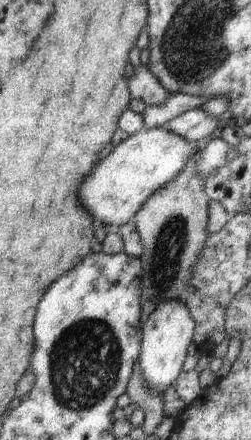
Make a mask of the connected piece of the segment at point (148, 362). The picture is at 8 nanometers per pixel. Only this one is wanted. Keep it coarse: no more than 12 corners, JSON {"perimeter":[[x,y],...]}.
{"perimeter":[[183,300],[157,305],[142,326],[138,363],[146,388],[164,395],[194,344]]}

